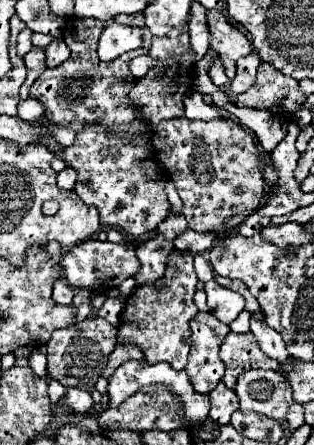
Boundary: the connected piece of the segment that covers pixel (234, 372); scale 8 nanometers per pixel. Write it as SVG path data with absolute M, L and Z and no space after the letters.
M228 333L222 347L220 347L220 357L226 363L226 375L224 383L226 387L234 387L236 379L240 373L250 371L250 369L276 369L278 363L276 359L268 359L264 355L254 339L252 333Z

